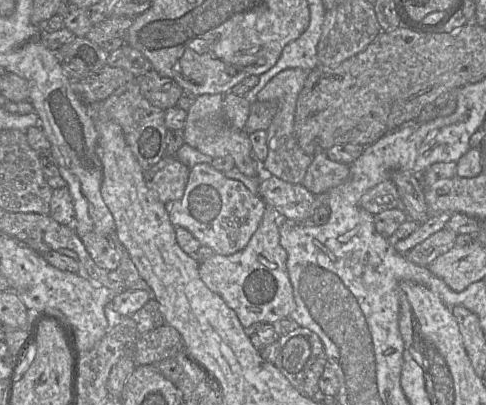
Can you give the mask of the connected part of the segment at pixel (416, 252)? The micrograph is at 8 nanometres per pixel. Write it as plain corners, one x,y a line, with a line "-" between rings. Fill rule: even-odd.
442,228
409,250
405,257
418,266
426,267
436,258
453,248
456,237
457,234
453,231

